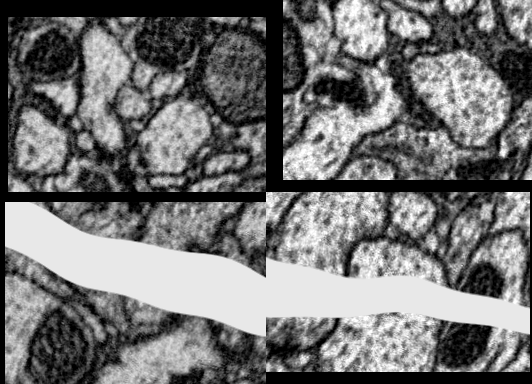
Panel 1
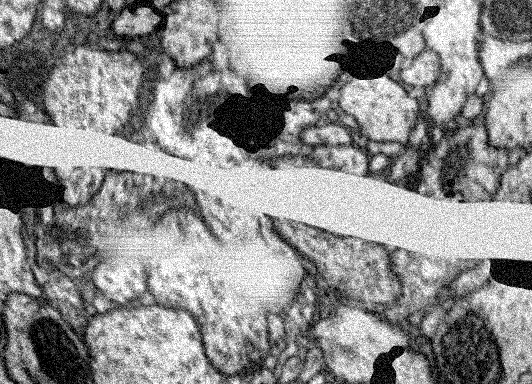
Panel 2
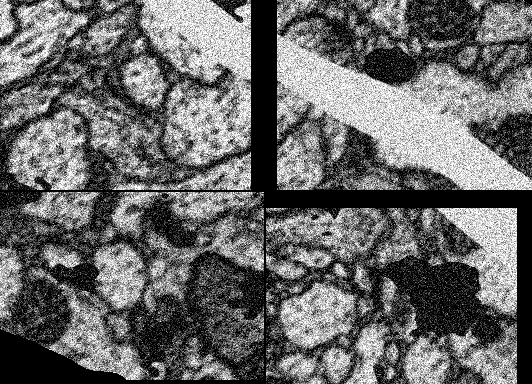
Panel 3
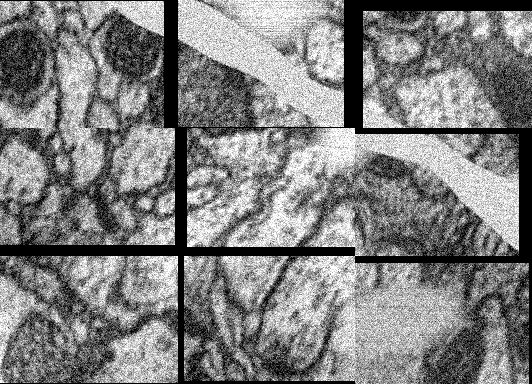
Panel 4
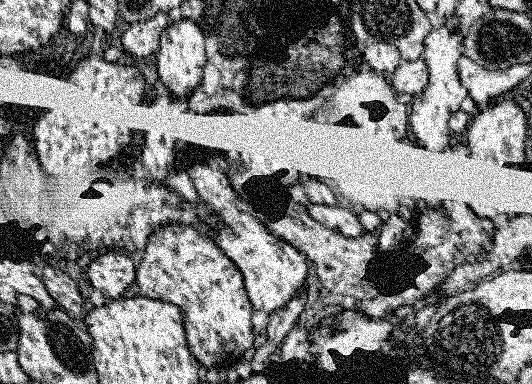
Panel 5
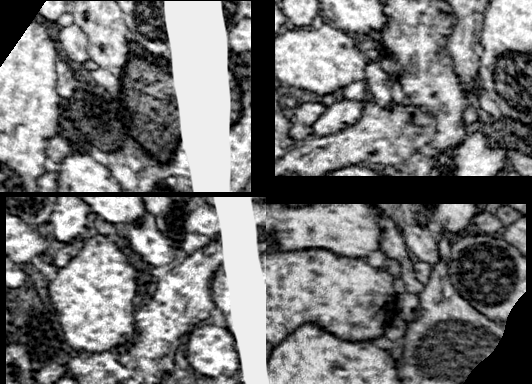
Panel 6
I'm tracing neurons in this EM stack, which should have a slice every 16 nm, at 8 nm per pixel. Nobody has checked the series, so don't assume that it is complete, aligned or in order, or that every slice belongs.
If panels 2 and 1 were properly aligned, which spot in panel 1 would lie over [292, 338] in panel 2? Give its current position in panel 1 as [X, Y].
[241, 360]

